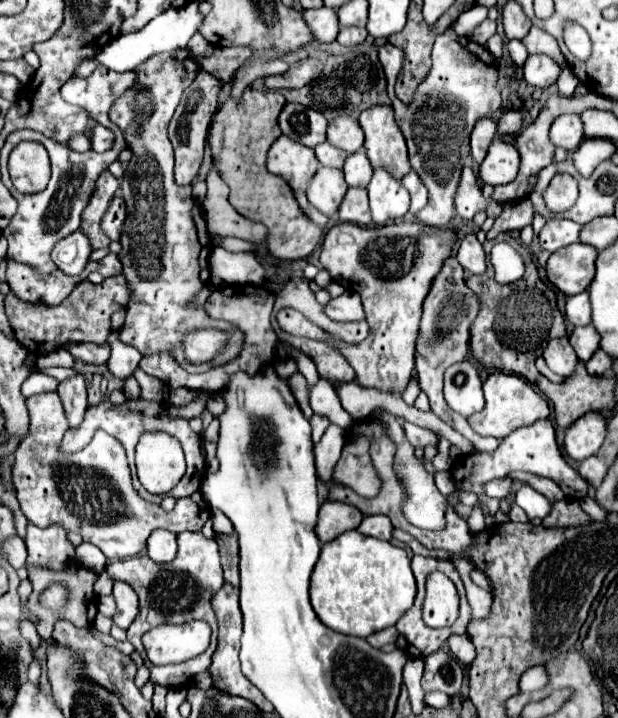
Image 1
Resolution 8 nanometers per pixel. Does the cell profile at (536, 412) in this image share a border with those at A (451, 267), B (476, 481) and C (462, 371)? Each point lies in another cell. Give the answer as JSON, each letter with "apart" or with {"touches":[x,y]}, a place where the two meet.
{"A":{"touches":[478,433]},"B":{"touches":[523,426]},"C":{"touches":[484,402]}}

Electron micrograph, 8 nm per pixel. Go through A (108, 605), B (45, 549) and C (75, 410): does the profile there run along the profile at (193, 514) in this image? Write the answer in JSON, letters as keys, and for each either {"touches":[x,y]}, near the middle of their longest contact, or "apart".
{"A":"apart","B":{"touches":[49,525]},"C":{"touches":[64,408]}}

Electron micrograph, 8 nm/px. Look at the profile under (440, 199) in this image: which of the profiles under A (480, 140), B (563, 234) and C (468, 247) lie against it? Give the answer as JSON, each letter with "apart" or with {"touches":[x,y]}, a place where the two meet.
{"A":{"touches":[472,130]},"B":"apart","C":"apart"}

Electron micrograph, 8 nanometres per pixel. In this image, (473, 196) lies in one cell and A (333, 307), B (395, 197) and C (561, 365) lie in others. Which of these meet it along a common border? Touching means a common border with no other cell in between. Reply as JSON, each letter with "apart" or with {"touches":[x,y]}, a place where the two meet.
{"A":"apart","B":"apart","C":"apart"}

